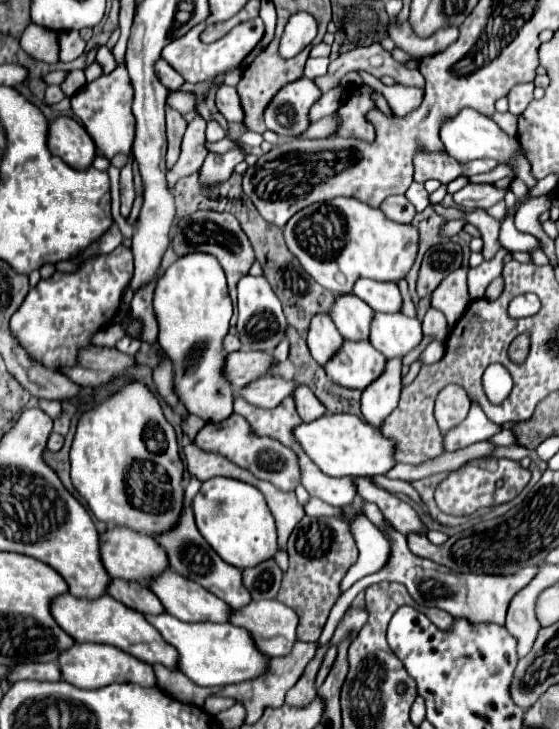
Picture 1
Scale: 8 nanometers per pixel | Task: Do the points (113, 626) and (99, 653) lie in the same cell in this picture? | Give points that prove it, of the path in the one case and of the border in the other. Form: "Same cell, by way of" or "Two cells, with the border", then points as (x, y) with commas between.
Two cells, with the border (74, 642), (110, 644), (152, 665)

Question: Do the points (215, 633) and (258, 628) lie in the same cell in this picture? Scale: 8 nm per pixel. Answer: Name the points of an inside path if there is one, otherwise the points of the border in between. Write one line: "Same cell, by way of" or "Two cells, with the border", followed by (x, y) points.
Two cells, with the border (228, 621), (233, 626), (240, 626), (247, 630), (251, 635), (255, 648), (261, 654), (264, 654), (264, 657), (270, 658)

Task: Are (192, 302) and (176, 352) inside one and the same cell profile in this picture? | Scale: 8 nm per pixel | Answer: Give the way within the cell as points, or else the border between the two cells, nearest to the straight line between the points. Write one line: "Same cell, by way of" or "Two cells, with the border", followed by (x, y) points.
Same cell, by way of (184, 327)

